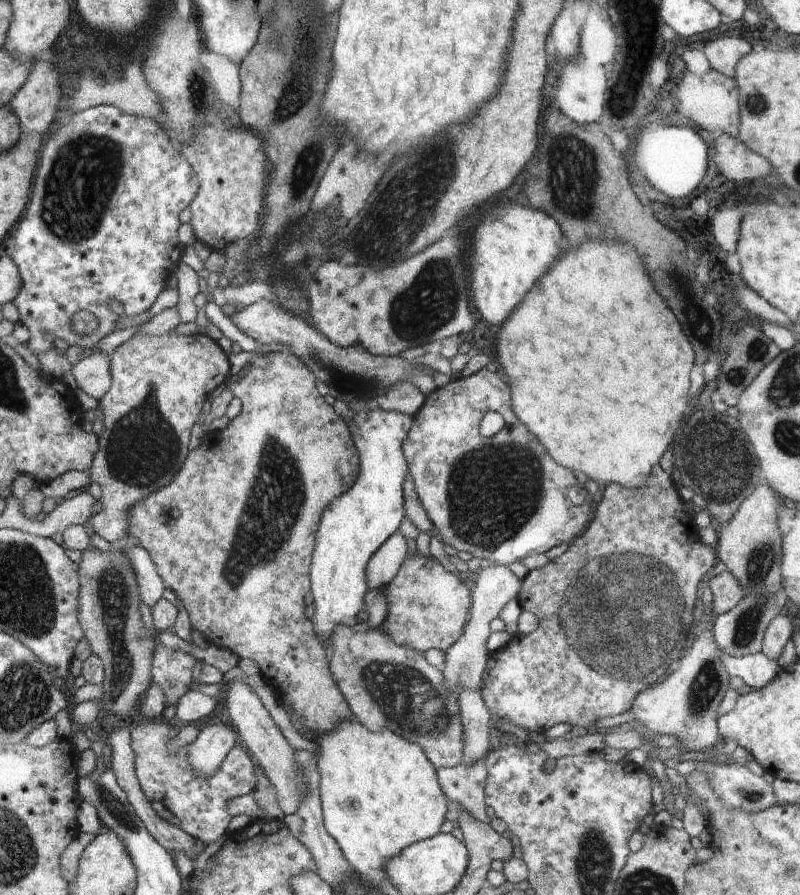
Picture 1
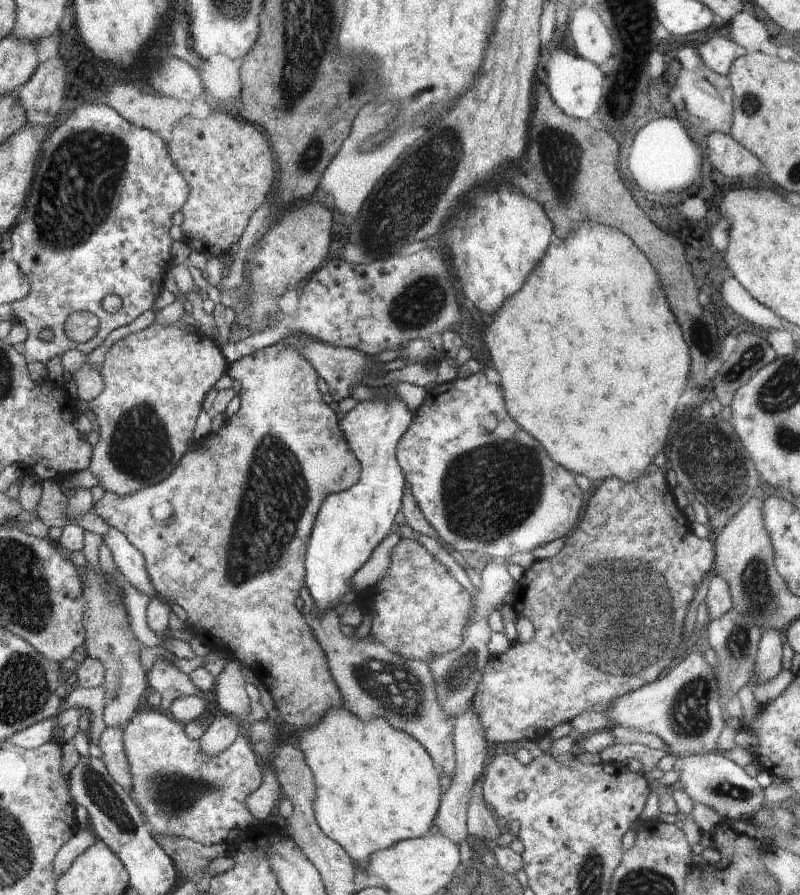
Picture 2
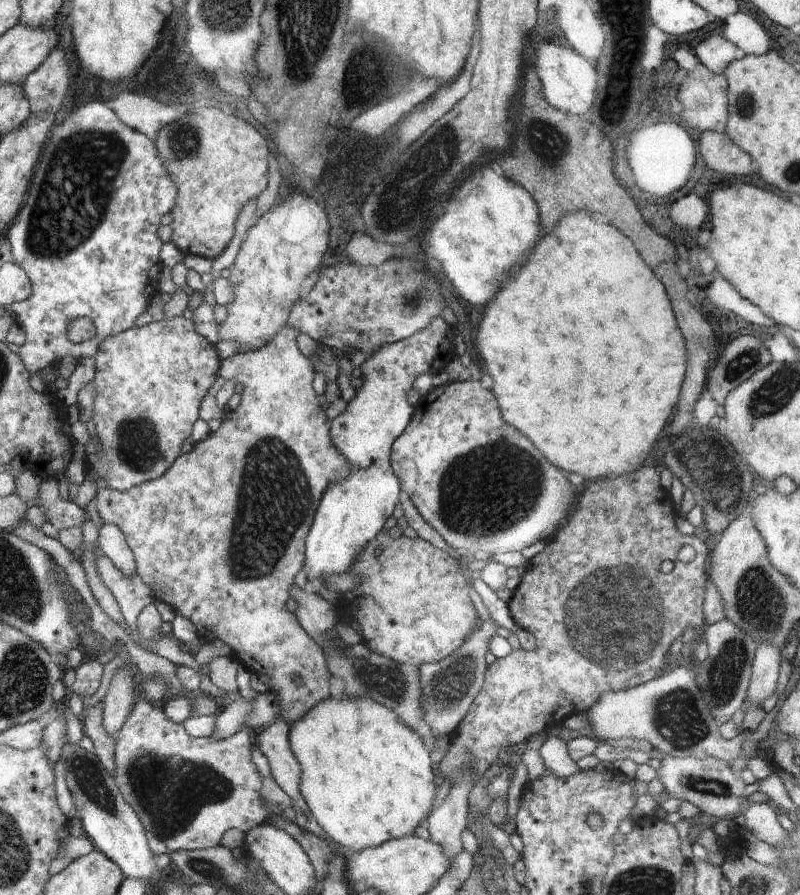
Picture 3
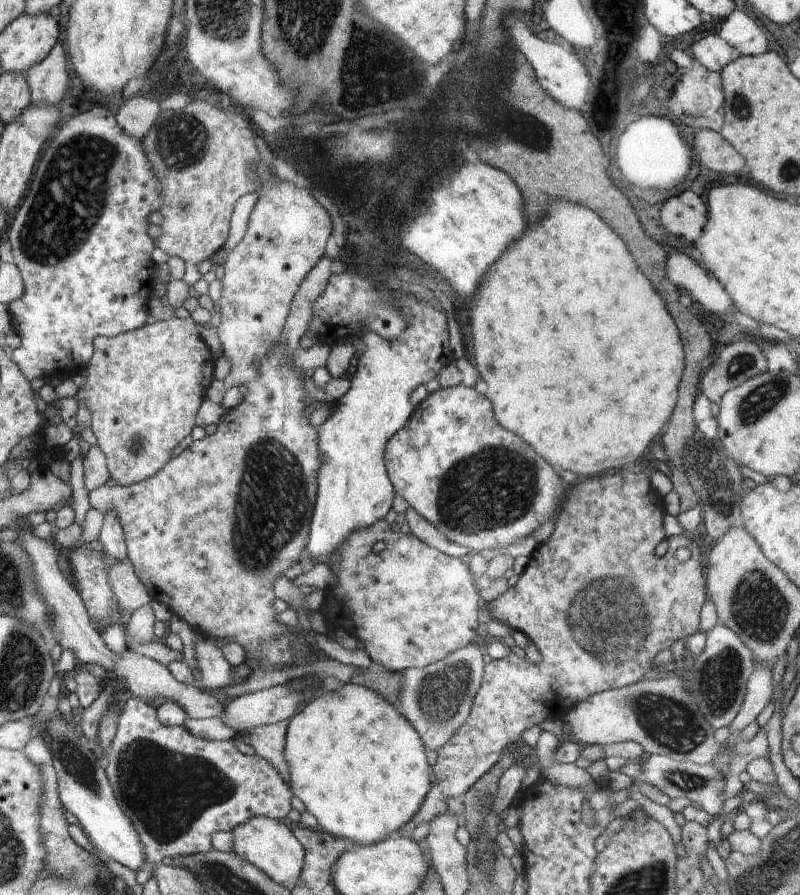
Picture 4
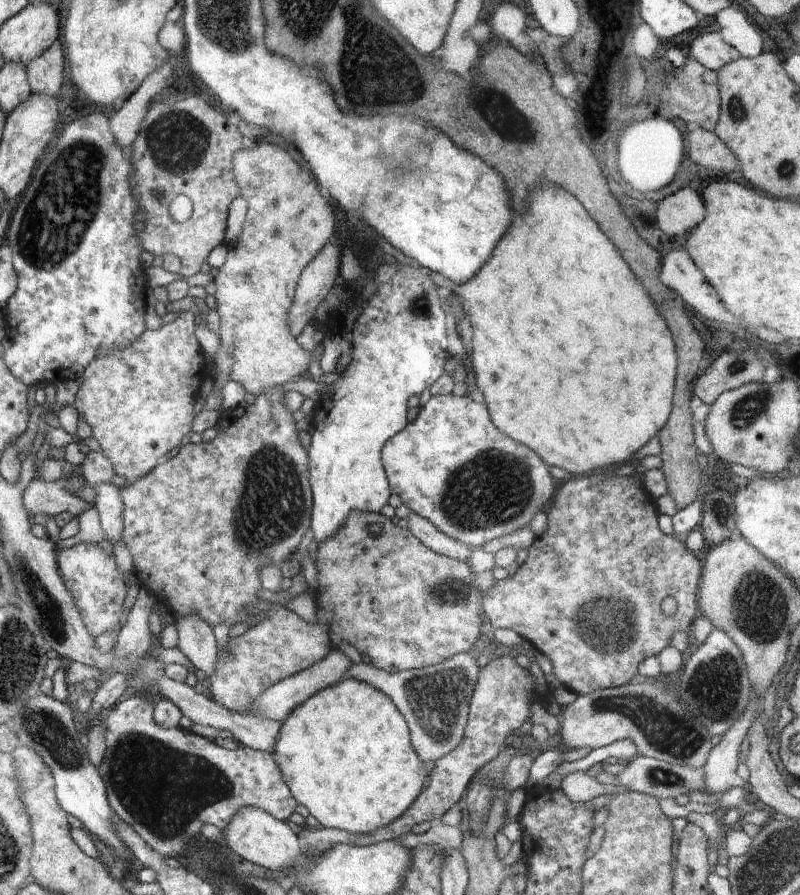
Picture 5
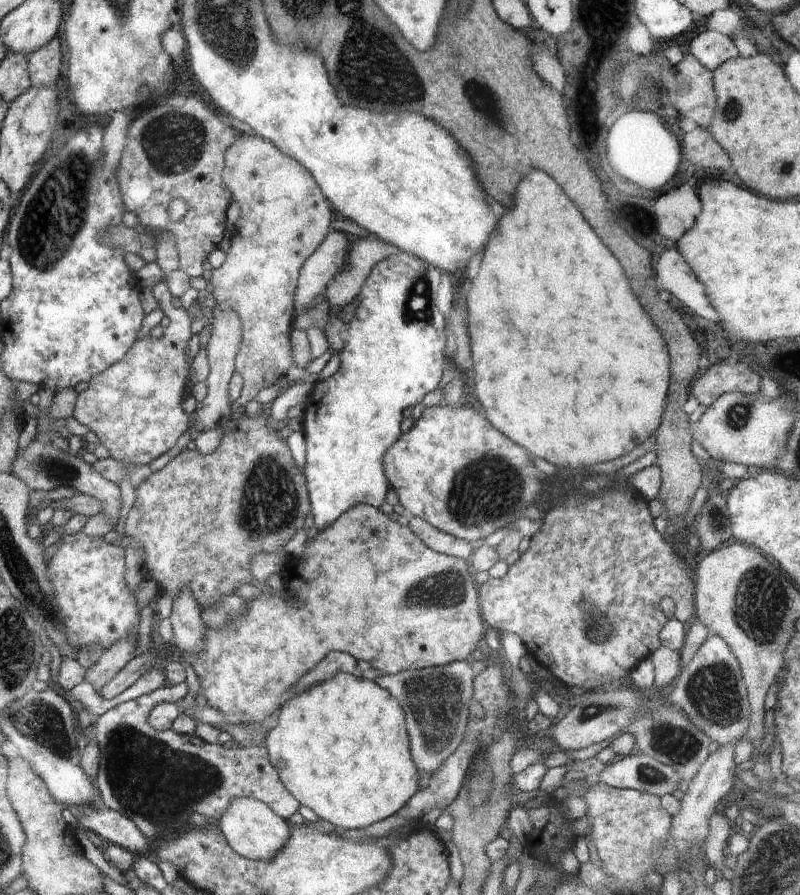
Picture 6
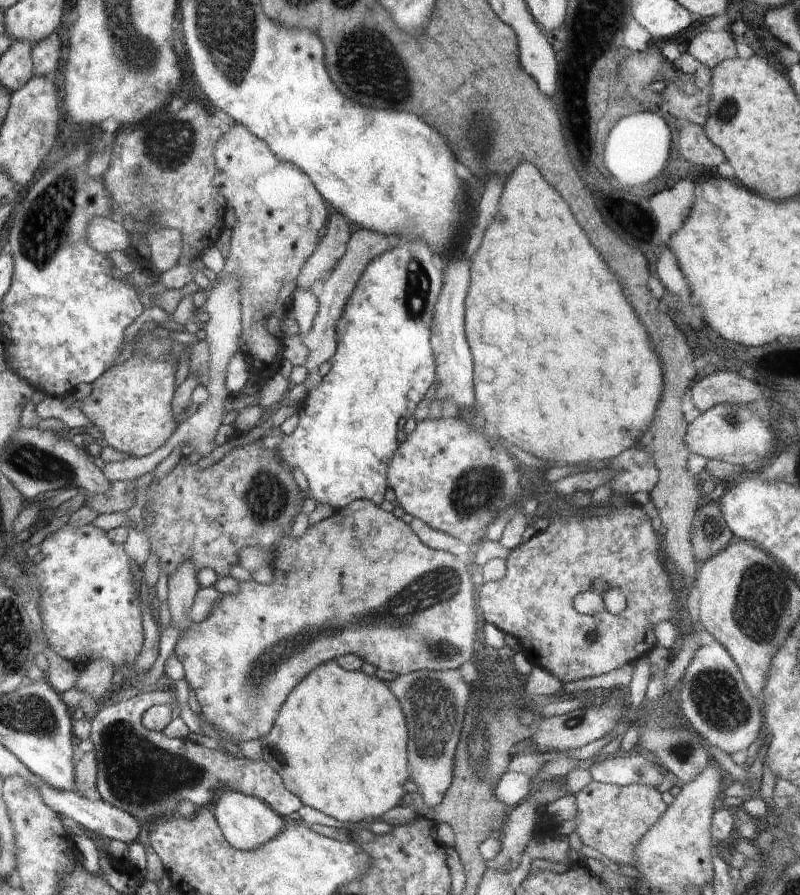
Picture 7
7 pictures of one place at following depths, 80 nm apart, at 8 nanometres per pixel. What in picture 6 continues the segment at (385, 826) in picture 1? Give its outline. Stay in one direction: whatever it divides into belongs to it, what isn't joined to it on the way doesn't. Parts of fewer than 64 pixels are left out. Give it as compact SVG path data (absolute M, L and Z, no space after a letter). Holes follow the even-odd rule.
M337 672L329 679L317 682L314 686L309 686L297 695L291 695L286 698L282 704L282 708L278 712L278 720L276 724L267 732L264 744L267 754L274 768L278 771L279 777L283 781L283 785L299 799L301 806L308 806L313 810L321 824L326 827L338 828L338 830L351 830L366 828L368 825L374 825L382 822L385 818L392 818L404 805L420 792L420 782L424 782L424 774L417 768L416 762L413 760L410 745L410 733L407 730L406 712L400 706L398 699L379 683L373 680L359 676L358 673Z

